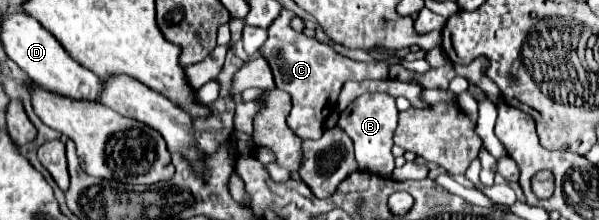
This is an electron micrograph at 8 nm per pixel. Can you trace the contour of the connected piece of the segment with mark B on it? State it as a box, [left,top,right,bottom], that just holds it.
[338,93,398,177]

